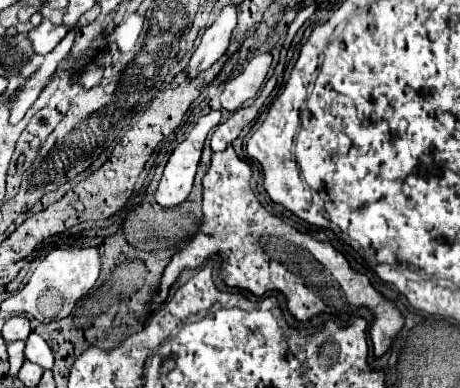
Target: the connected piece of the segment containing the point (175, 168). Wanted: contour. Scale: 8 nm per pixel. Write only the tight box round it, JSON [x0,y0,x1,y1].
[155,111,221,209]

